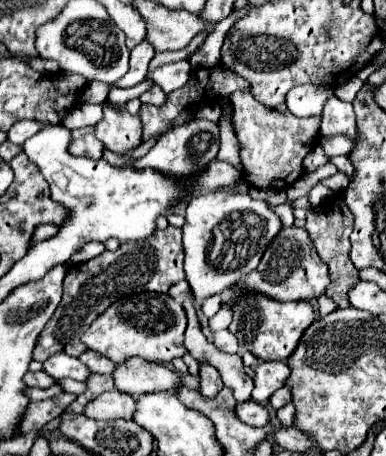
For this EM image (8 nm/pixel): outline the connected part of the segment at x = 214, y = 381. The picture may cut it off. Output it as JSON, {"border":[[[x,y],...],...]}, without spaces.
{"border":[[[200,363],[200,393],[204,397],[214,397],[214,395],[218,395],[218,391],[222,387],[224,387],[224,383],[222,383],[216,367],[212,367],[208,363]]]}

